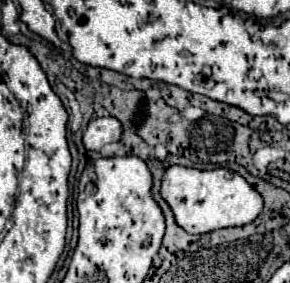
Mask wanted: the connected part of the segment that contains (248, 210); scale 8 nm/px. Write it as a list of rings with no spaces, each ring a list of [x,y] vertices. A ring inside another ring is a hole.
[[[170,166],[164,174],[160,194],[170,204],[176,224],[190,234],[206,234],[218,228],[244,226],[262,212],[260,192],[238,172],[228,168],[198,170],[186,166]]]

